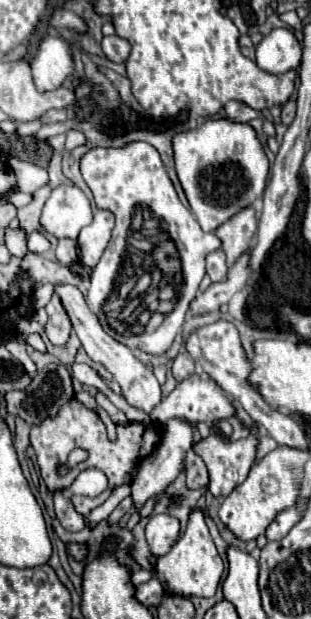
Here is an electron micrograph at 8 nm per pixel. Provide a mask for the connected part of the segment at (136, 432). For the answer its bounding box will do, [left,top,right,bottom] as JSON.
[31,398,159,512]

